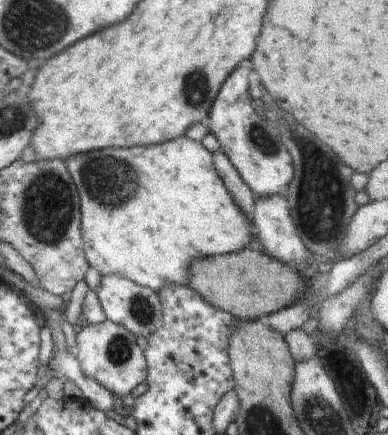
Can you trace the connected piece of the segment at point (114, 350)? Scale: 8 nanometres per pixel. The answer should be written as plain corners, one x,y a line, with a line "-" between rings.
105,320
77,329
76,355
81,372
104,385
115,397
131,394
131,391
146,381
147,362
144,351
137,344
136,335
118,323

